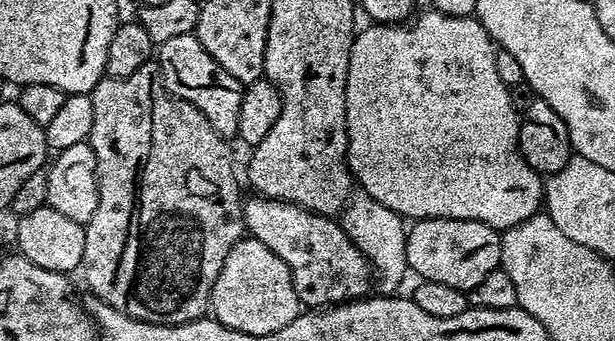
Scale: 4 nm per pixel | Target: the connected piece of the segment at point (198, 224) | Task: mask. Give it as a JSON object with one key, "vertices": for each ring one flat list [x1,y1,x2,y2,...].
{"vertices":[[150,63,139,67,139,71,126,77,106,75,93,88,91,96,95,107,95,123,91,123,91,135,88,143,95,151,99,203,95,207,95,215,85,224,81,269,83,274,85,273,86,283,89,284,88,292,111,307,123,311,129,317,160,325,178,325,206,316,211,309,215,279,219,279,219,271,223,271,223,263,227,259,231,247,235,247,235,243,247,233,243,196,241,197,241,189,237,186,237,173,233,170,232,163,229,162,229,149,225,146,228,144,221,143,217,149,218,136,211,127,211,123,191,103,171,96,165,89,165,83,161,80,156,64]]}

